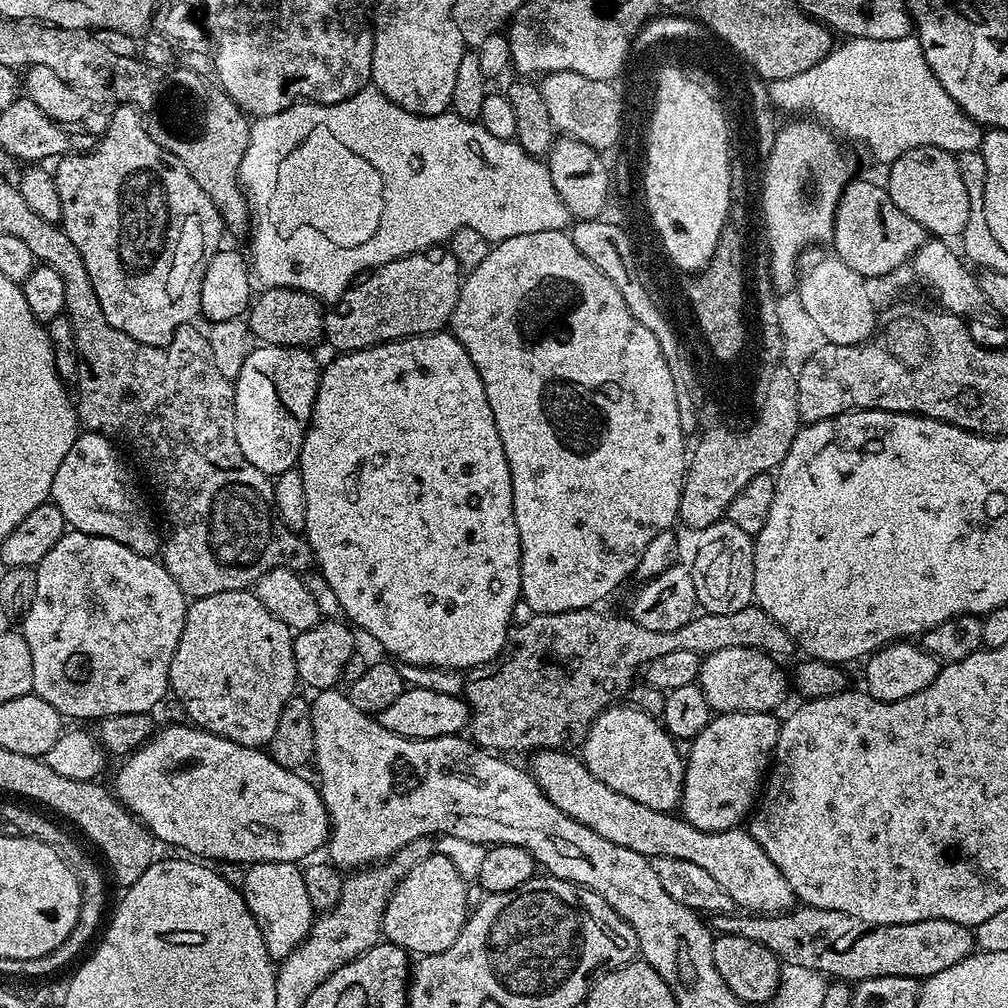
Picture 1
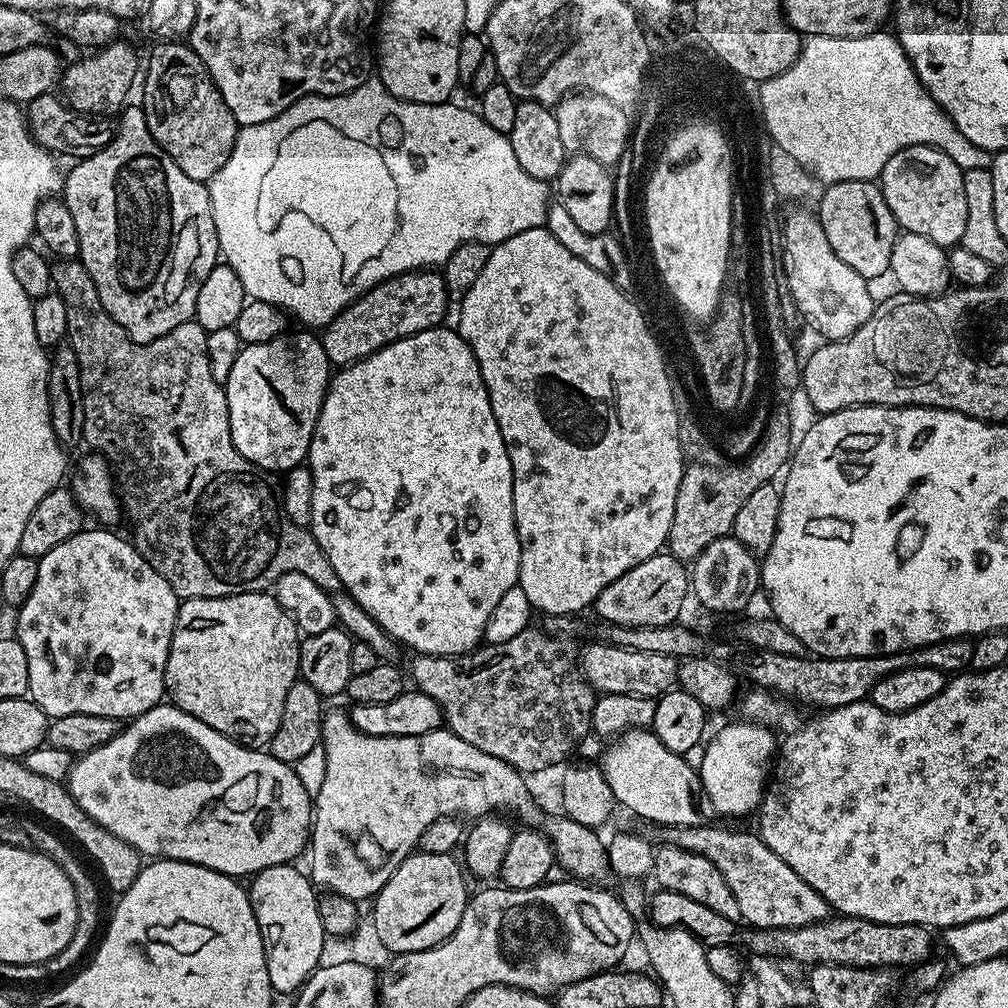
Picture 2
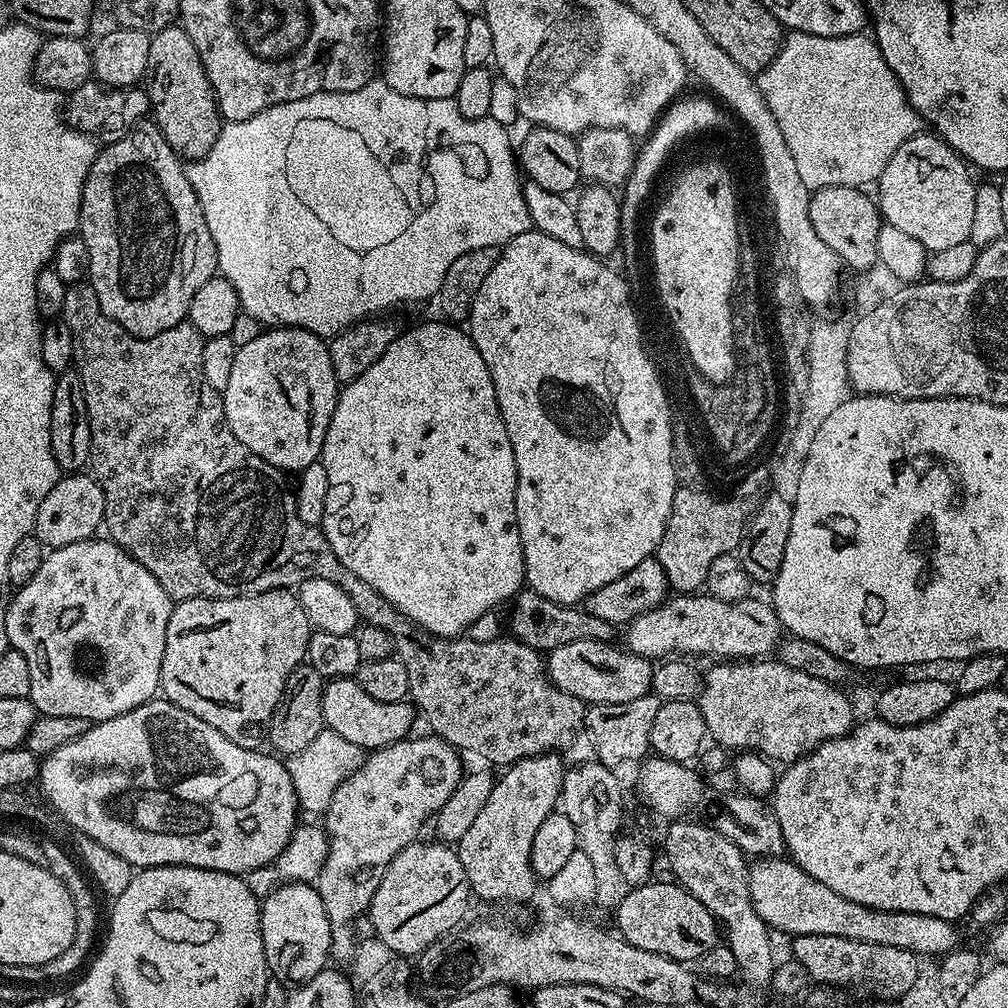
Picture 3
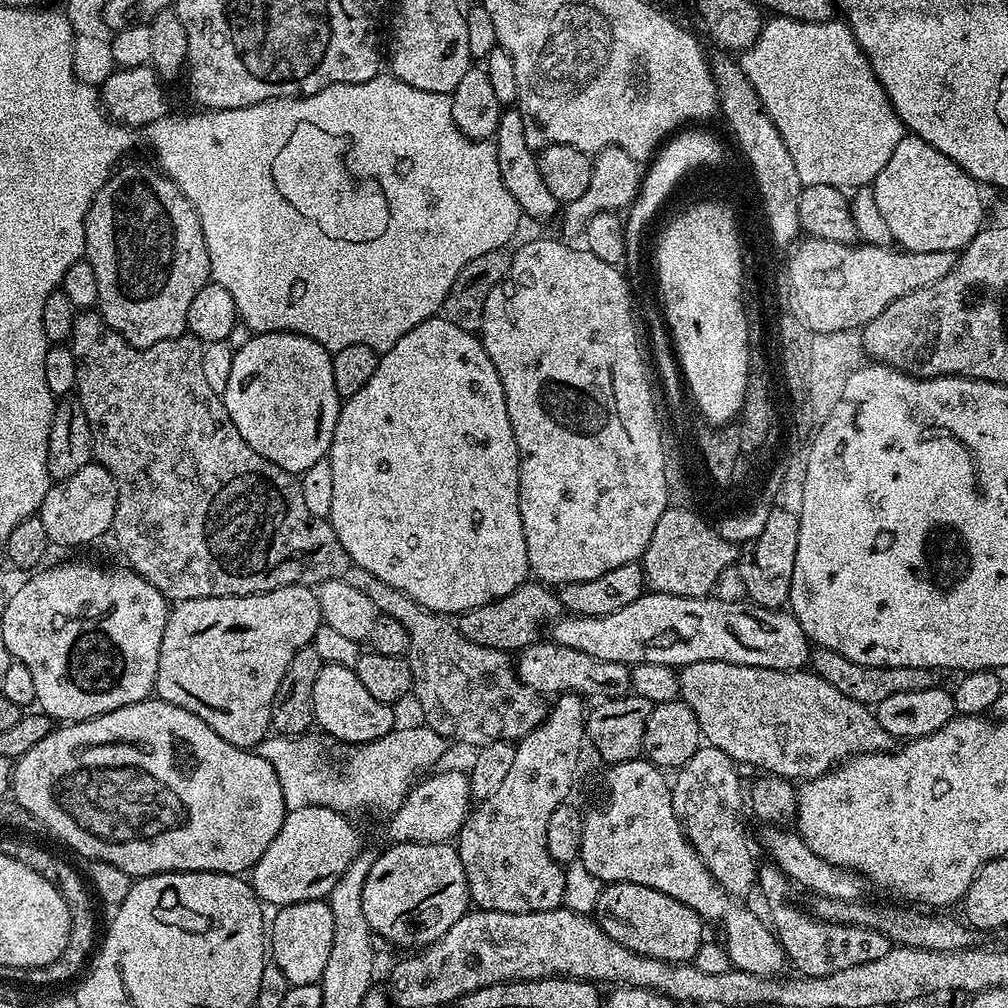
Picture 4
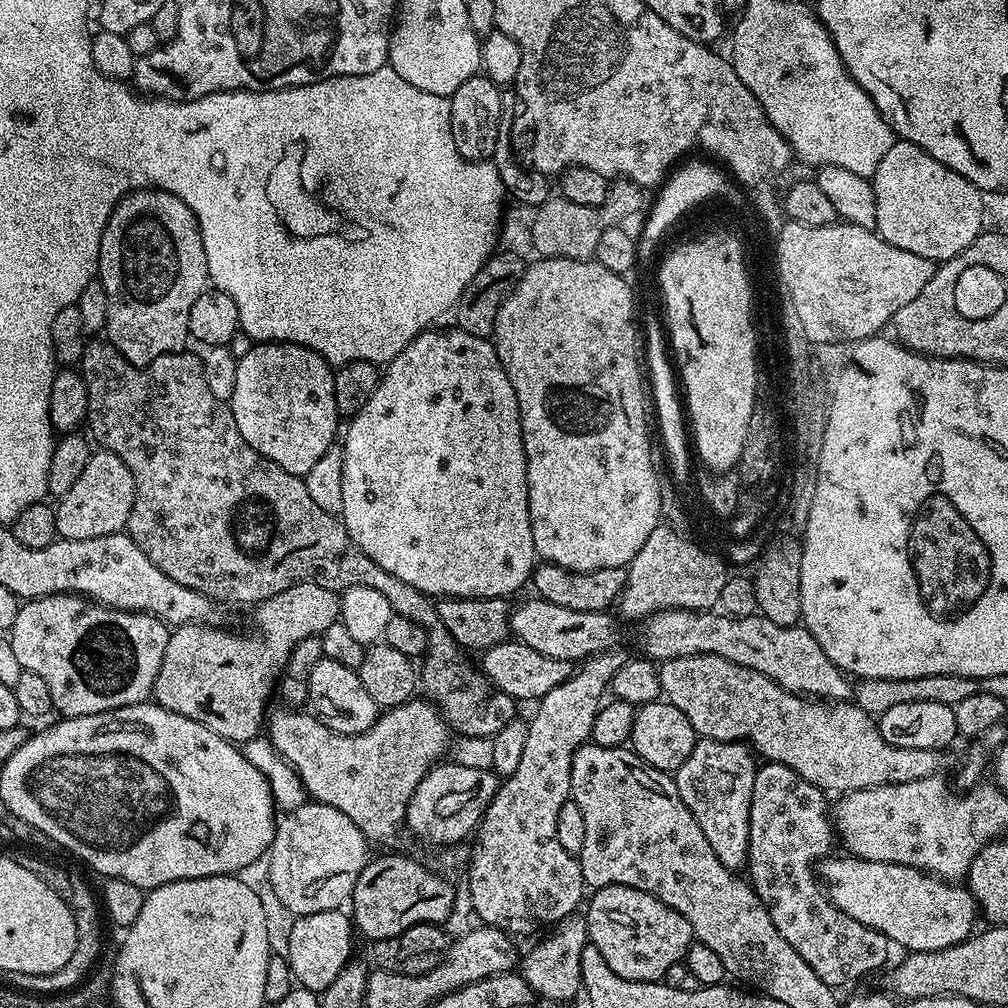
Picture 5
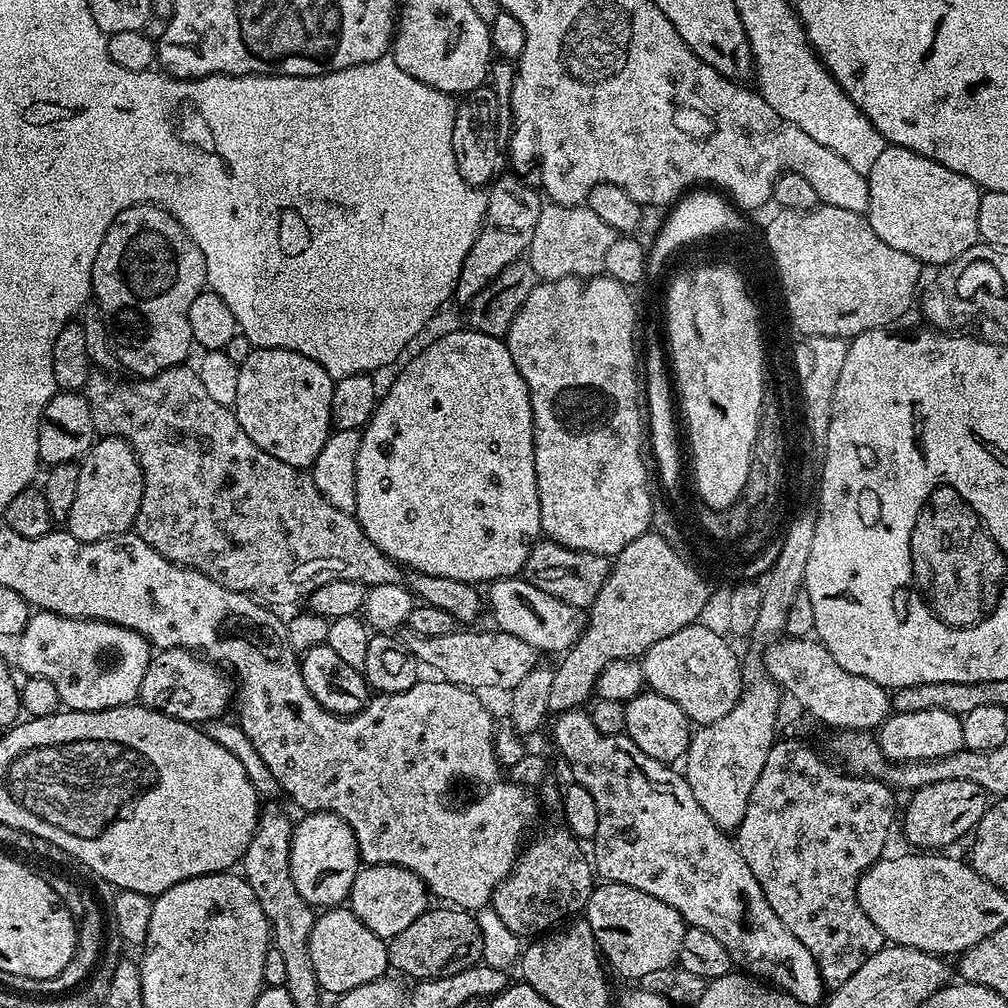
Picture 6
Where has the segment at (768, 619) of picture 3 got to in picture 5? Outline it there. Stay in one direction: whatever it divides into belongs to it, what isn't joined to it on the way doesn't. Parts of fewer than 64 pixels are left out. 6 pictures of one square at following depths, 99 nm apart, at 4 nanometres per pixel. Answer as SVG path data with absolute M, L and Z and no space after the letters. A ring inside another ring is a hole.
M531 599L517 608L515 605L510 612L511 635L520 643L530 646L530 650L538 650L538 654L546 654L550 658L579 662L595 656L597 652L606 652L617 647L617 617L611 611L566 610L566 606L554 606L554 602ZM671 608L644 617L640 628L640 648L653 662L673 660L694 654L714 654L766 674L778 686L801 696L829 702L844 702L853 695L849 677L841 672L818 646L818 642L803 626L778 626L765 616L729 616L719 610Z

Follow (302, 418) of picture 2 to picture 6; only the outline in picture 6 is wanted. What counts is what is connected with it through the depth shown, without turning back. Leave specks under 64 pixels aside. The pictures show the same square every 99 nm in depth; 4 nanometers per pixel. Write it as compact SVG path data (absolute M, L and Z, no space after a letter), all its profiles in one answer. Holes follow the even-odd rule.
M253 348L246 362L240 364L234 411L254 446L274 454L286 466L308 470L322 454L330 435L333 383L332 376L318 362L302 354L281 348Z

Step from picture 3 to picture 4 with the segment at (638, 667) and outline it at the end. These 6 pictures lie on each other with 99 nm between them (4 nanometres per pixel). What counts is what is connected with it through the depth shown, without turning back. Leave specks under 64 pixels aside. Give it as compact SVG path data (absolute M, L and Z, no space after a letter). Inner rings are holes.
M537 642L519 653L515 661L516 673L520 681L541 694L563 694L575 692L581 698L607 698L627 696L632 686L632 674L627 664L602 662L602 658L593 658L591 654L582 654L582 650L570 650L555 642Z

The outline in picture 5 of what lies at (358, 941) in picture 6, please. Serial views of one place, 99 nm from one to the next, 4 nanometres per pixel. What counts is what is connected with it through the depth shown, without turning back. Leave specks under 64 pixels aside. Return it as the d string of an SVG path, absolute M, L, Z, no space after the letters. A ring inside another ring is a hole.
M330 909L322 913L297 916L292 922L292 929L288 932L288 952L286 951L292 979L299 987L309 988L317 994L322 993L353 957L353 921L347 911Z

